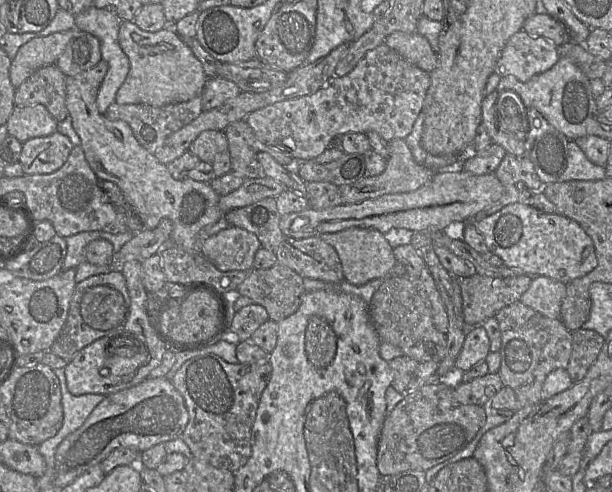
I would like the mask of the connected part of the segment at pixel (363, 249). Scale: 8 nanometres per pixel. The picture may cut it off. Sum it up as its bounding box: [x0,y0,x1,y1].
[320,227,397,285]

